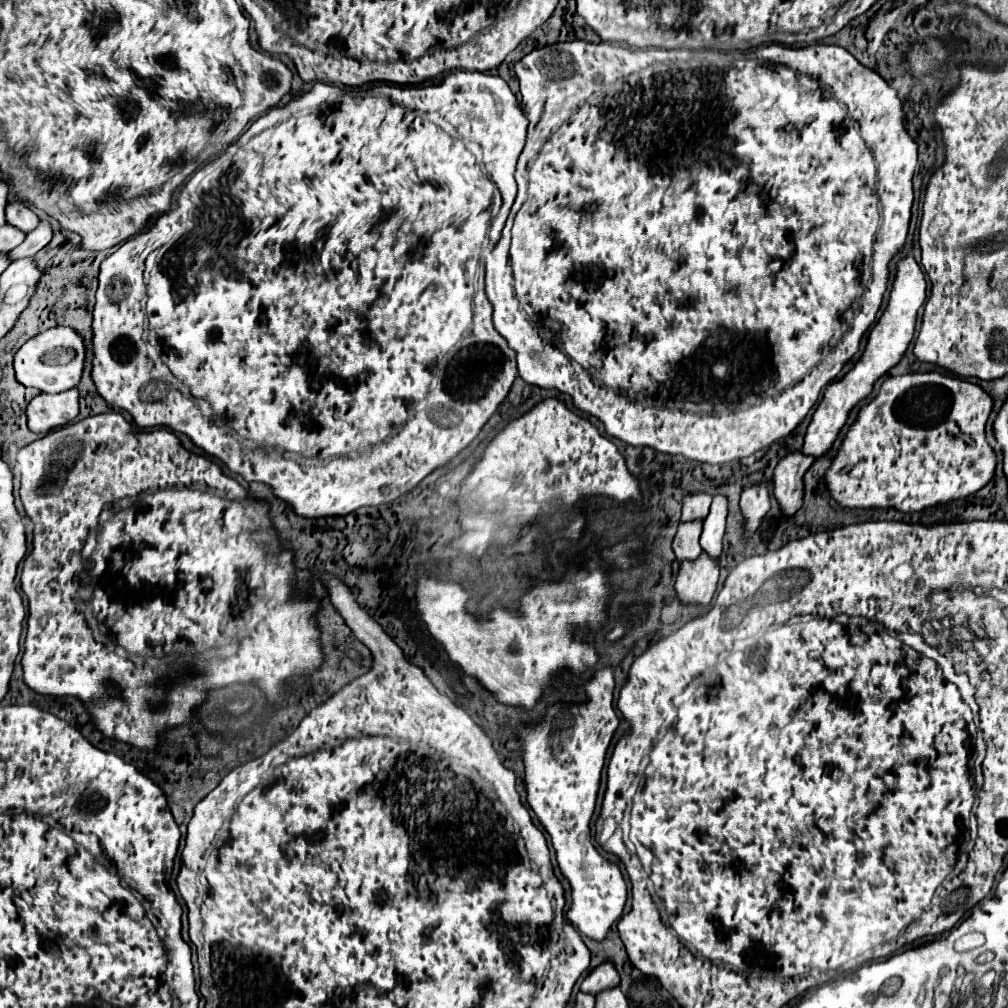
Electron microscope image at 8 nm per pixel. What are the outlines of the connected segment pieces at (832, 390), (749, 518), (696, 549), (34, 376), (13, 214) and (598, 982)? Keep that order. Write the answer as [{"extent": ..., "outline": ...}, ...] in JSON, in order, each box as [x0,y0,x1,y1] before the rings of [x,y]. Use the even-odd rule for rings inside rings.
[{"extent":[802,255,926,457],"outline":[[[906,255],[904,259],[900,259],[896,263],[896,279],[894,279],[894,287],[892,287],[892,293],[890,293],[888,307],[884,309],[878,323],[870,329],[864,353],[860,355],[856,365],[840,381],[834,381],[824,389],[822,401],[818,403],[818,407],[816,407],[816,411],[812,415],[812,421],[808,425],[806,437],[804,437],[802,451],[806,455],[820,457],[822,453],[826,453],[832,447],[834,439],[838,437],[840,429],[844,427],[850,409],[856,403],[860,403],[864,397],[868,397],[868,393],[872,391],[876,379],[882,377],[888,369],[892,369],[902,359],[908,343],[912,341],[916,315],[918,315],[918,309],[924,305],[924,301],[926,301],[924,273],[922,273],[920,265],[916,263],[916,259],[912,255]]]},{"extent":[740,483,770,535],"outline":[[[758,483],[758,485],[750,485],[742,491],[740,497],[740,509],[746,517],[746,533],[750,535],[752,531],[756,531],[756,527],[760,527],[760,519],[764,519],[764,515],[768,513],[770,507],[770,497],[768,497],[768,483]]]},{"extent":[672,519,702,561],"outline":[[[694,519],[694,521],[678,525],[678,533],[672,543],[672,549],[678,561],[696,559],[702,553],[700,533],[702,533],[702,519]]]},{"extent":[14,327,86,393],"outline":[[[54,327],[44,333],[38,333],[36,337],[28,339],[16,353],[14,357],[14,369],[16,369],[16,379],[26,385],[26,387],[36,387],[44,393],[60,393],[64,389],[72,389],[80,383],[82,371],[84,371],[84,357],[86,357],[86,347],[84,339],[70,327]],[[58,349],[70,349],[74,351],[74,357],[68,363],[50,363],[46,361],[46,355]]]},{"extent":[6,199,38,233],"outline":[[[12,199],[6,205],[6,221],[10,225],[18,227],[20,231],[28,233],[28,231],[32,231],[36,227],[38,217],[36,217],[36,213],[22,199]]]},{"extent":[580,961,620,995],"outline":[[[604,961],[604,963],[600,963],[598,967],[594,967],[586,975],[586,979],[582,981],[580,989],[586,991],[586,993],[596,995],[596,993],[604,991],[604,987],[614,987],[618,983],[620,983],[620,975],[618,975],[614,963],[612,961]]]}]

